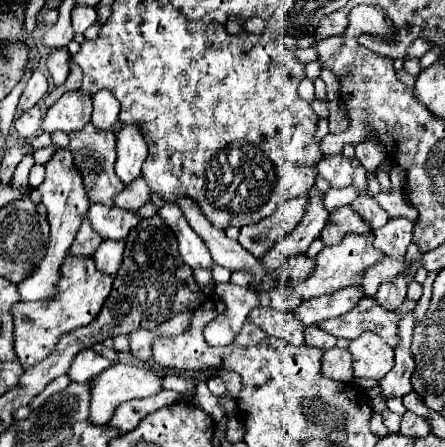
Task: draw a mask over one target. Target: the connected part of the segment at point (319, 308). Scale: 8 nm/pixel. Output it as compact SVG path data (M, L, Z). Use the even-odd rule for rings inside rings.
M358 286L344 288L344 290L338 290L334 294L302 302L302 306L298 306L294 310L294 314L300 316L300 322L304 322L306 326L318 324L320 320L346 314L354 306L354 302L358 302L362 296L366 296L366 294Z

